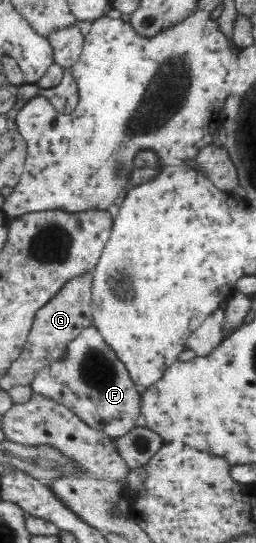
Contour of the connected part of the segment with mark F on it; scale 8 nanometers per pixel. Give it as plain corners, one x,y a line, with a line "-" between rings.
93,325
68,342
62,358
38,369
29,385
34,394
66,406
92,429
110,437
117,438
134,429
140,417
141,389
128,377
124,364

